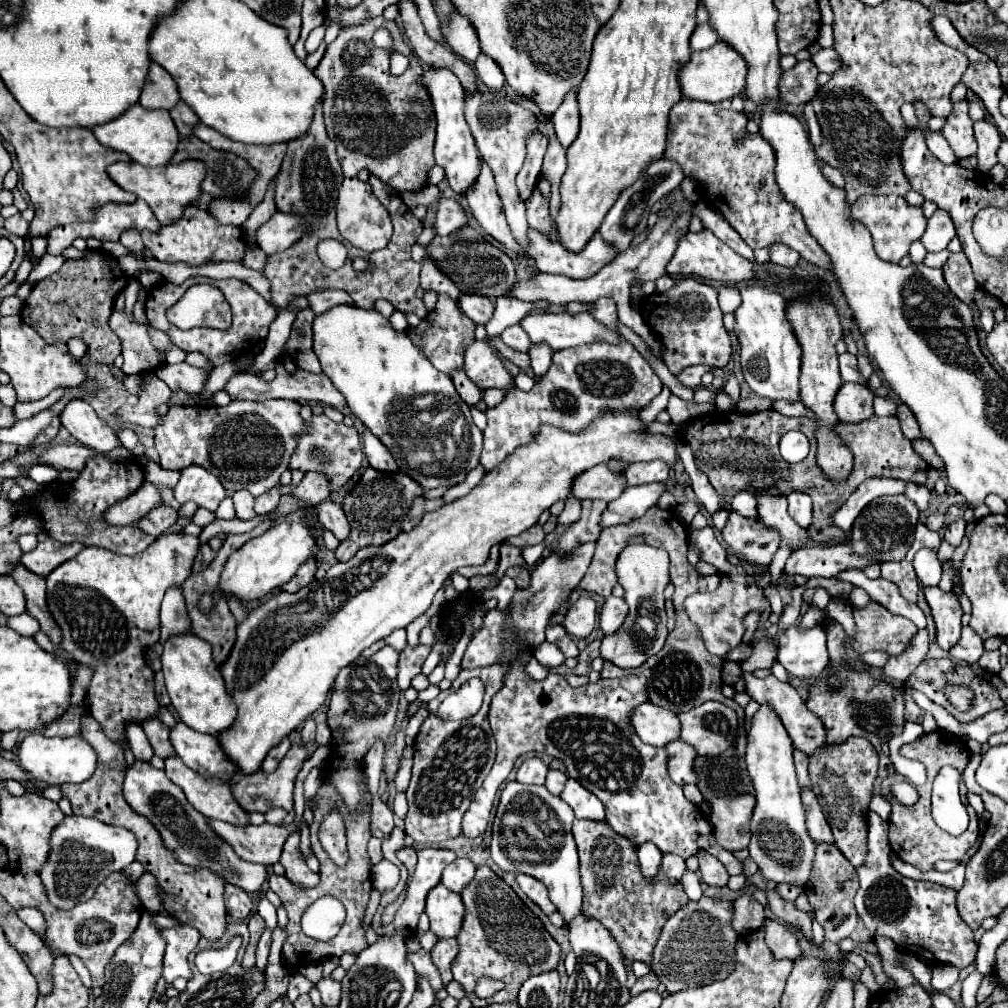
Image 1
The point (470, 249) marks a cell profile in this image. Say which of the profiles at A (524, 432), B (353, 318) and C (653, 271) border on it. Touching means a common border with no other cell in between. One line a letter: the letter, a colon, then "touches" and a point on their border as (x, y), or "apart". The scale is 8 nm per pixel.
A: apart
B: apart
C: touches (511, 288)

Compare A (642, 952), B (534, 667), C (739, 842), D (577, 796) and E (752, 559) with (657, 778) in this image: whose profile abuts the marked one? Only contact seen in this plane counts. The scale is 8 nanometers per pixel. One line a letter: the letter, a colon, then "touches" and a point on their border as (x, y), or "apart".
A: touches (620, 833)
B: touches (531, 676)
C: touches (716, 839)
D: touches (590, 792)
E: apart

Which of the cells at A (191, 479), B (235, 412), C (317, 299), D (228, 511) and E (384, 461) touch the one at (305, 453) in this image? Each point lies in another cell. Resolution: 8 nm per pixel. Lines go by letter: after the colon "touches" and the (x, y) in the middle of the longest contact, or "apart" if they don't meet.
A: apart
B: touches (296, 445)
C: apart
D: apart
E: touches (361, 446)

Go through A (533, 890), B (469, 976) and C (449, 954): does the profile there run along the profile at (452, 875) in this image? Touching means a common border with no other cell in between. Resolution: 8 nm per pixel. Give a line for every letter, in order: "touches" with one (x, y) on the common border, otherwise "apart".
A: apart
B: touches (470, 881)
C: apart

